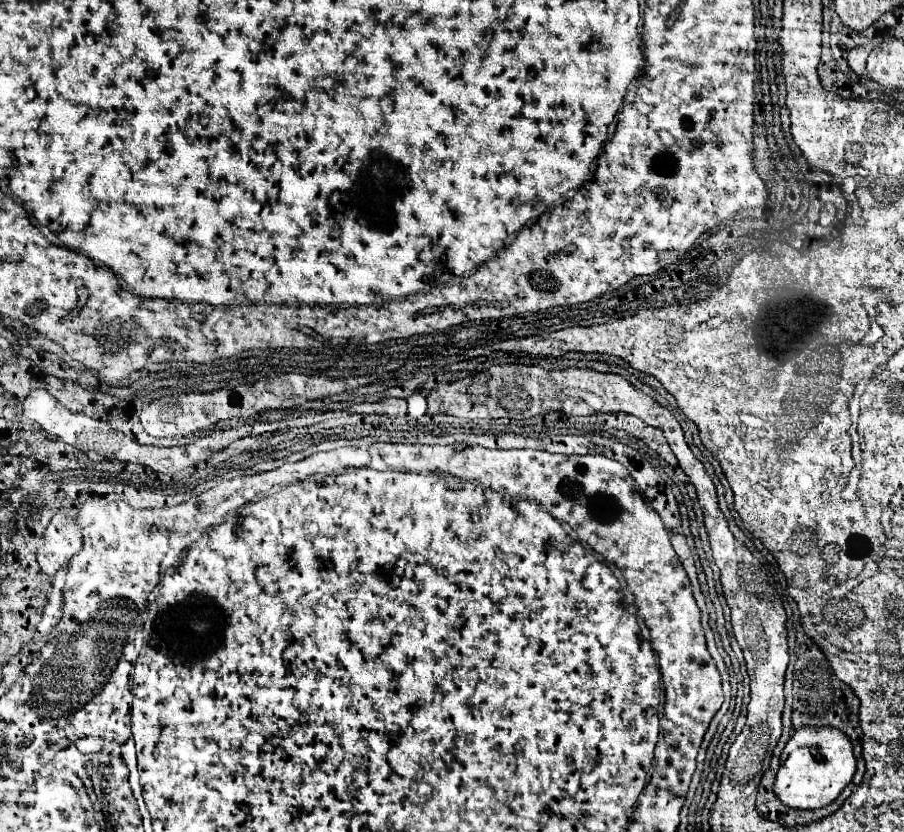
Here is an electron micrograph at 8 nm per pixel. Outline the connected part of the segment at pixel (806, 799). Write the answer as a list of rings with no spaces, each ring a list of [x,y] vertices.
[[[803,726],[793,732],[781,752],[781,768],[775,780],[775,794],[791,808],[823,808],[831,804],[855,774],[855,752],[851,738],[833,726]]]

